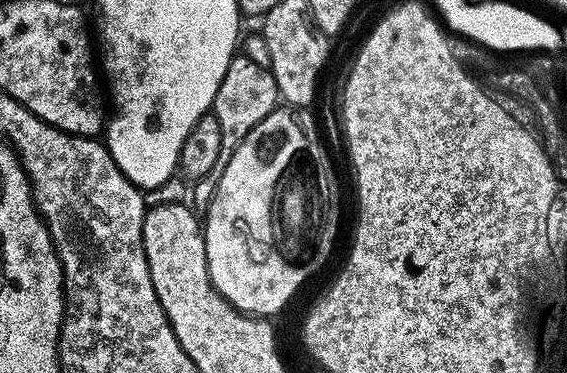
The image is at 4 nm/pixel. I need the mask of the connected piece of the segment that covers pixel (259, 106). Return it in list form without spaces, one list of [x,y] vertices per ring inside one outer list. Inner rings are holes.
[[[244,55],[232,57],[225,71],[225,79],[221,79],[221,87],[217,87],[217,95],[211,104],[217,126],[220,127],[220,154],[213,169],[196,180],[189,189],[189,201],[196,210],[206,210],[235,148],[243,142],[245,135],[249,135],[249,131],[253,131],[253,127],[257,127],[257,123],[261,123],[261,119],[271,117],[276,112],[275,104],[280,104],[280,101],[279,88],[270,71]]]

